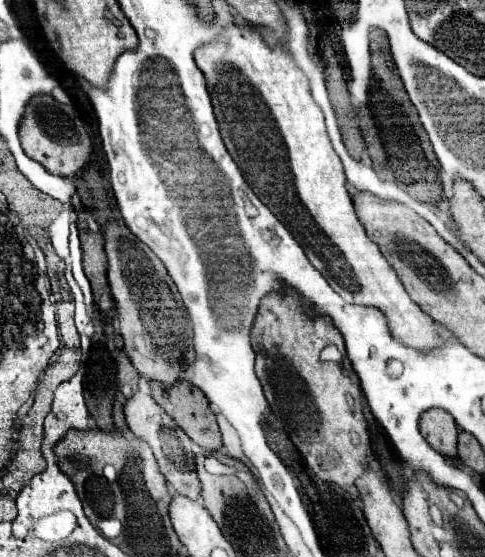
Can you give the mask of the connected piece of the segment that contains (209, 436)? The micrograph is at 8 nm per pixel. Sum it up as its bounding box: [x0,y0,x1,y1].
[149,380,221,452]

